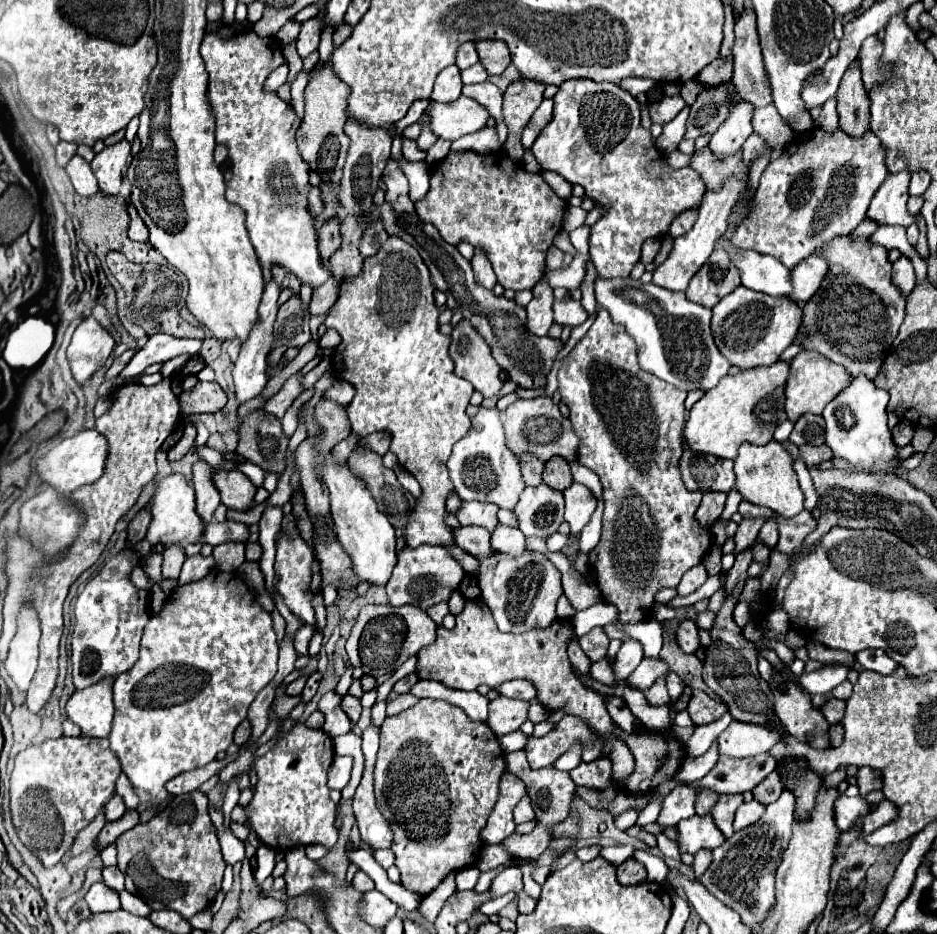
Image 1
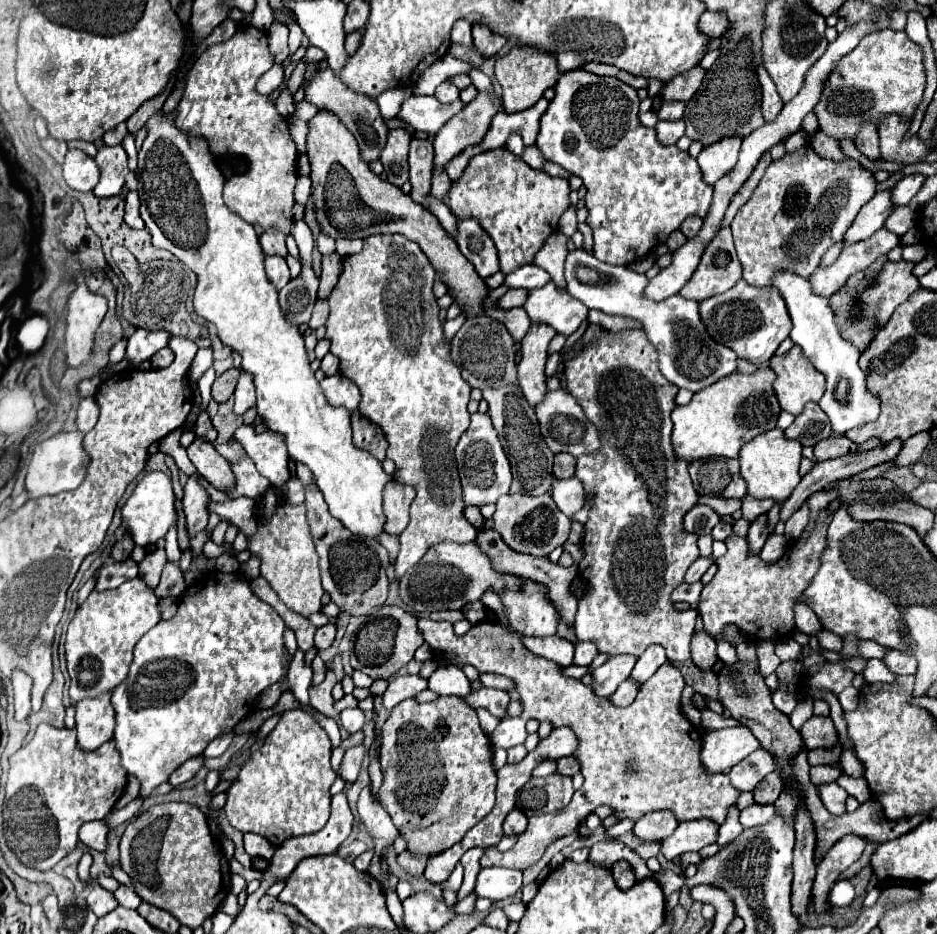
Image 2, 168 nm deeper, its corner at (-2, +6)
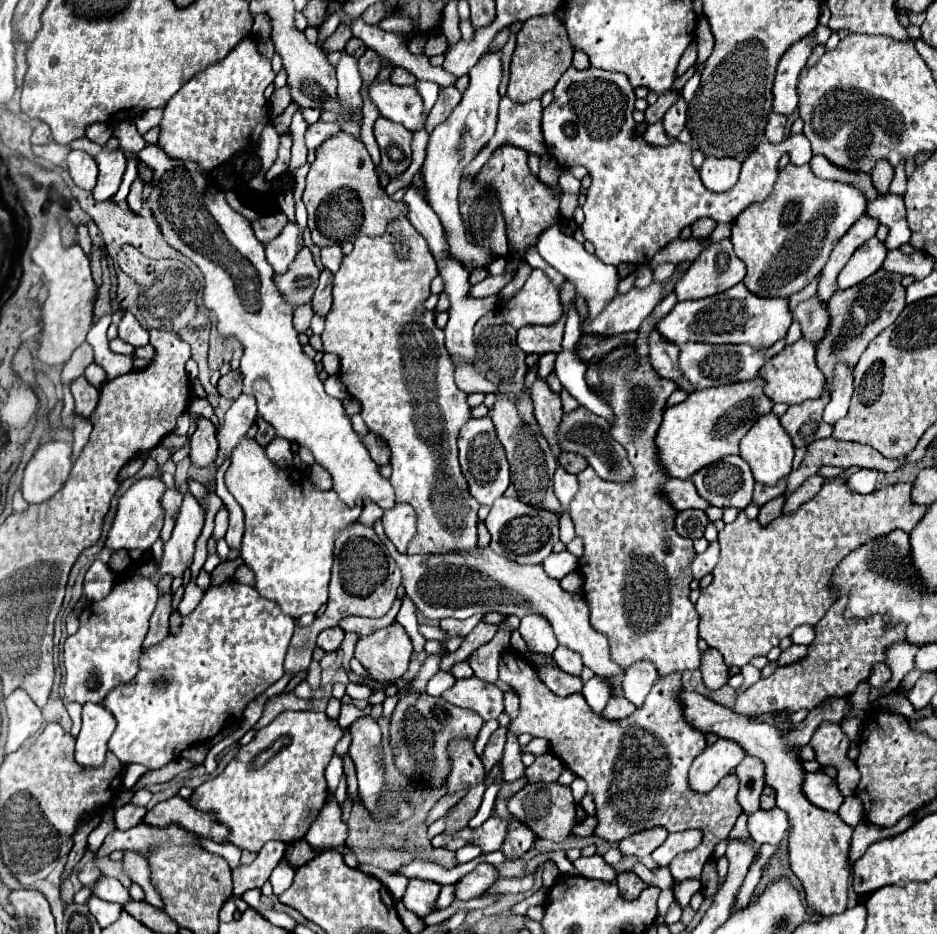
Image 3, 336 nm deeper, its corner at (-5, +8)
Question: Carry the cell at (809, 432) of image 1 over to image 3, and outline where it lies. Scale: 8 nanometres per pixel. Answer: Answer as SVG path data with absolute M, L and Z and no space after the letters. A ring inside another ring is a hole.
M822 393L818 399L810 399L800 405L790 405L788 411L780 417L780 423L790 435L794 447L808 447L816 439L830 437L832 425L826 425L822 421L822 411L828 401L830 395Z

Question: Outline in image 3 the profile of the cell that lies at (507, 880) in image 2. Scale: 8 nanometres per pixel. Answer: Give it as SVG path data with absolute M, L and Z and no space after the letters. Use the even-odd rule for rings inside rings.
M484 863L482 867L476 867L472 873L464 875L460 881L456 881L454 899L468 901L468 899L480 897L496 881L498 881L496 869L492 865L488 865L488 863Z

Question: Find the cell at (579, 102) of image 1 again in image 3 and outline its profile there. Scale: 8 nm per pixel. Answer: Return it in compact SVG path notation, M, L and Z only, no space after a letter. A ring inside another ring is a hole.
M570 67L554 87L554 101L544 109L542 117L546 147L548 153L558 161L558 165L562 169L584 165L590 171L592 185L586 193L586 203L582 207L584 223L580 225L580 229L584 239L588 239L596 247L596 257L606 265L614 267L618 267L620 263L646 265L662 247L674 241L684 227L692 225L702 217L712 217L718 223L726 221L732 223L742 213L742 209L754 203L762 203L770 195L778 177L778 159L784 153L788 153L790 162L797 166L804 165L812 159L810 143L802 133L788 137L780 145L762 141L762 145L758 145L758 149L742 163L742 173L734 189L726 193L710 193L702 185L698 171L692 167L692 145L674 141L670 147L654 147L648 145L642 137L634 135L636 129L636 123L632 119L634 101L636 101L634 87L630 85L626 75L596 67L588 67L582 71Z

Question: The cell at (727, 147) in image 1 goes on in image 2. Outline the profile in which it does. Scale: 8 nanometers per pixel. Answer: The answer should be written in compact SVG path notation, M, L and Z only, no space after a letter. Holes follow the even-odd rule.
M727 137L727 139L721 139L717 143L711 143L707 145L697 161L699 161L699 167L701 167L701 173L703 173L703 179L713 185L717 179L721 179L731 167L735 167L737 163L737 153L739 153L739 147L741 147L741 137Z

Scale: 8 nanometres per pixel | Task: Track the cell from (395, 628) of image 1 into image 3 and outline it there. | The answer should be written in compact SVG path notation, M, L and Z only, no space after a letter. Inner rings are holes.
M392 623L386 629L378 629L368 637L362 637L356 643L354 651L354 657L378 683L400 679L408 669L410 655L412 641L406 635L404 627L398 623Z

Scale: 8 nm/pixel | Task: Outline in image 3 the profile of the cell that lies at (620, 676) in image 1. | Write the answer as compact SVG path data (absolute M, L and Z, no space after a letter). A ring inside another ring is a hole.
M592 677L584 683L582 695L594 713L602 713L610 699L610 685L606 685L606 681L598 681L596 677Z

